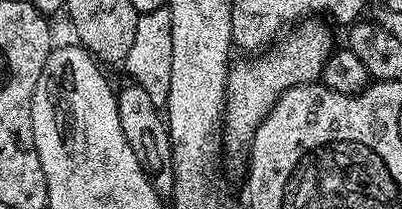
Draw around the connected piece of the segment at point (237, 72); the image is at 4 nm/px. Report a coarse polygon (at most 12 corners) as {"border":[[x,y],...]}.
{"border":[[327,20],[233,60],[222,145],[243,154],[290,87],[323,78]]}

